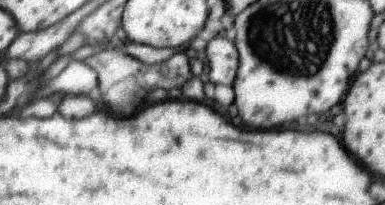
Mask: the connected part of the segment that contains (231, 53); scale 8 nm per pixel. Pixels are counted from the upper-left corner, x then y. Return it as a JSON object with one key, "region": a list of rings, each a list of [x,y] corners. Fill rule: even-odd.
{"region":[[[215,35],[207,42],[204,52],[209,67],[209,82],[214,85],[232,86],[239,69],[239,54],[235,43]]]}

